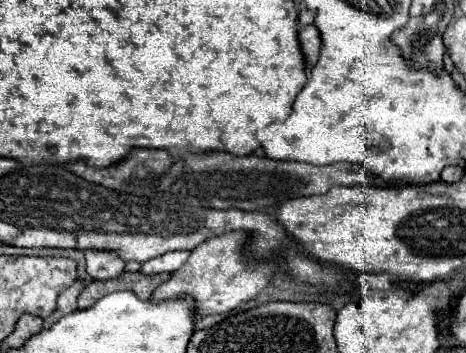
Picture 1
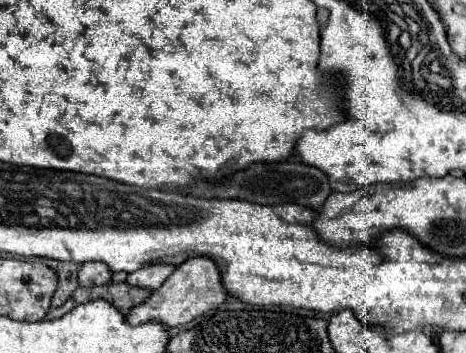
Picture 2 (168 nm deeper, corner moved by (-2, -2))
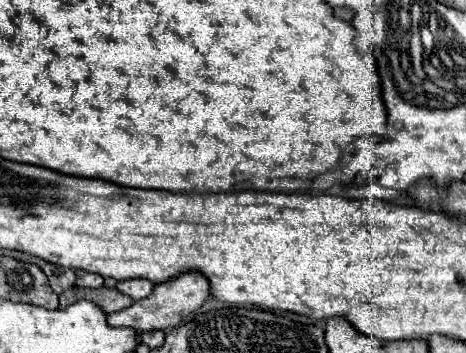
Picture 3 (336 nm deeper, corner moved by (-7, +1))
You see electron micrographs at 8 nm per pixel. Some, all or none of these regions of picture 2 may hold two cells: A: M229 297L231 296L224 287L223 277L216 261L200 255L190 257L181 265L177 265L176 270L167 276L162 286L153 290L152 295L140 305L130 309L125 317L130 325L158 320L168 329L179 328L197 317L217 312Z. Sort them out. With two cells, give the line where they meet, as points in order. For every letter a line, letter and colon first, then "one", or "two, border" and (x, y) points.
A: one

